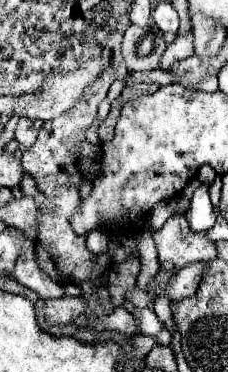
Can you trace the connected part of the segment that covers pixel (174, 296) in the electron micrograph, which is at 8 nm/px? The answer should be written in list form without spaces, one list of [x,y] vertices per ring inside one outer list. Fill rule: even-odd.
[[[192,262],[186,268],[182,268],[170,282],[168,282],[168,296],[170,300],[182,300],[192,296],[202,280],[202,274],[206,270],[204,262]]]

